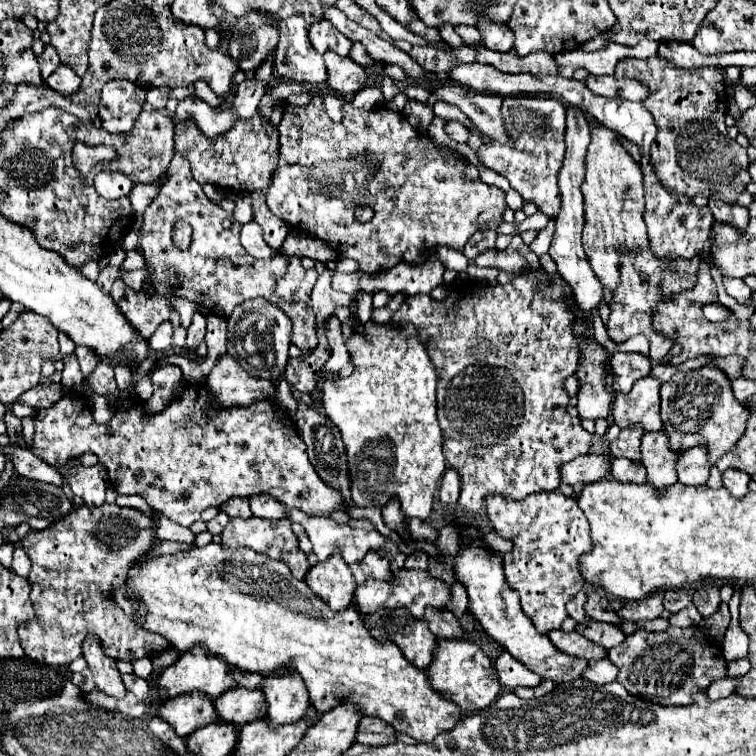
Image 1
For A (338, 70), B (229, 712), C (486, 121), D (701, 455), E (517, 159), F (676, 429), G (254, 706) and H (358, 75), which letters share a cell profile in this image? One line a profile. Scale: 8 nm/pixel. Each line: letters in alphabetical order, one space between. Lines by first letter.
A H
B G
C
D
E
F

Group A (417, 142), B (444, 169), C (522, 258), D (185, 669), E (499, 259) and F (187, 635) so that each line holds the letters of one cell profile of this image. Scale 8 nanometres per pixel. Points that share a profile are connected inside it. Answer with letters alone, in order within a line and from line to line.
A B
C E
D
F

